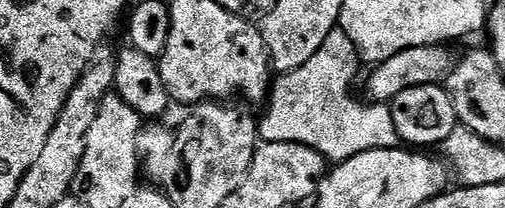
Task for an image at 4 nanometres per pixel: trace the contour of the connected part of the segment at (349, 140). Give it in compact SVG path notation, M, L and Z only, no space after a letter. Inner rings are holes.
M335 27L321 44L321 48L299 68L278 75L267 97L269 104L265 114L258 121L258 135L264 143L269 142L299 142L311 146L325 156L330 163L341 163L355 154L365 153L373 149L391 149L400 145L401 139L395 128L392 107L383 102L356 100L349 96L351 86L361 67L360 53L347 37L345 31Z

